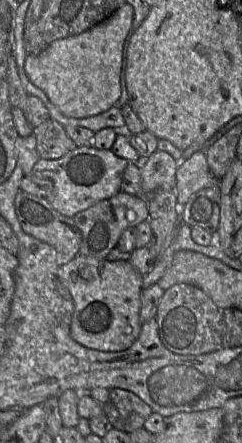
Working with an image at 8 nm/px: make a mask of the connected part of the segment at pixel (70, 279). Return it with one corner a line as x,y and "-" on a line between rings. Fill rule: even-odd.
77,254
71,261
60,266
60,275
63,284
69,290
73,299
73,316
70,324
70,336
80,345
103,352
117,352
128,349
141,332
140,295
143,276
136,271
129,260
108,261
-
88,266
92,270
91,279
79,276
79,270

